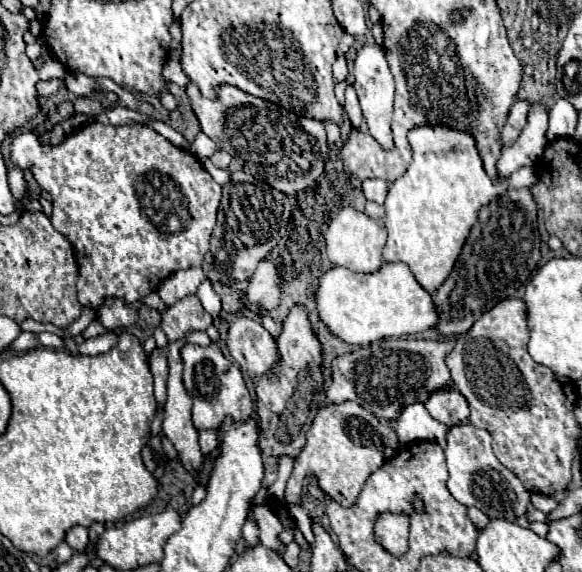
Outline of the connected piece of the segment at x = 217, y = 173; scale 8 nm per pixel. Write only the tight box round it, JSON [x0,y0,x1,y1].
[200,159,231,185]

